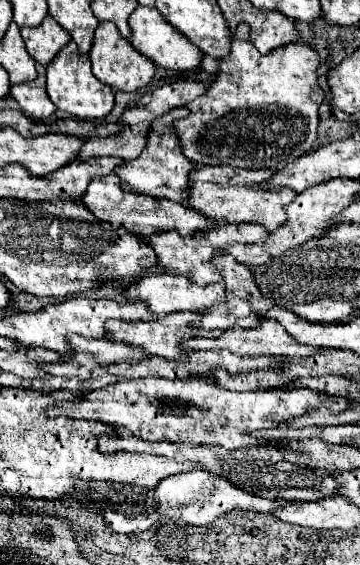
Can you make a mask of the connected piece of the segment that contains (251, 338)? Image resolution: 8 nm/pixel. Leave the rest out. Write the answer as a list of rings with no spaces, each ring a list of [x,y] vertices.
[[[263,319],[257,327],[253,329],[237,329],[225,331],[216,338],[193,338],[182,343],[182,347],[188,350],[213,350],[227,349],[231,353],[243,355],[243,357],[253,357],[253,355],[291,355],[291,357],[309,357],[309,353],[317,353],[321,349],[309,349],[307,345],[297,345],[297,341],[293,341],[293,337],[289,337],[285,333],[285,329],[273,321],[273,319]]]

